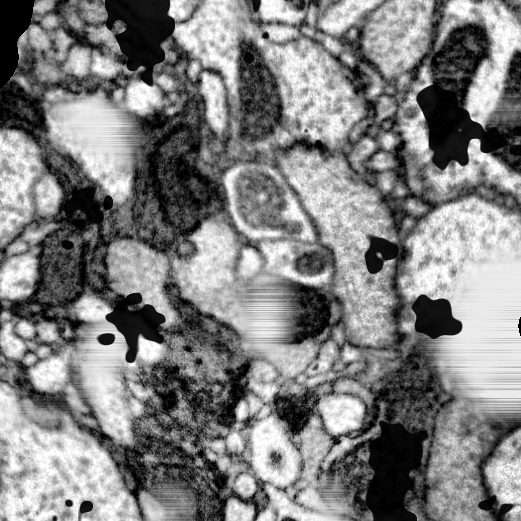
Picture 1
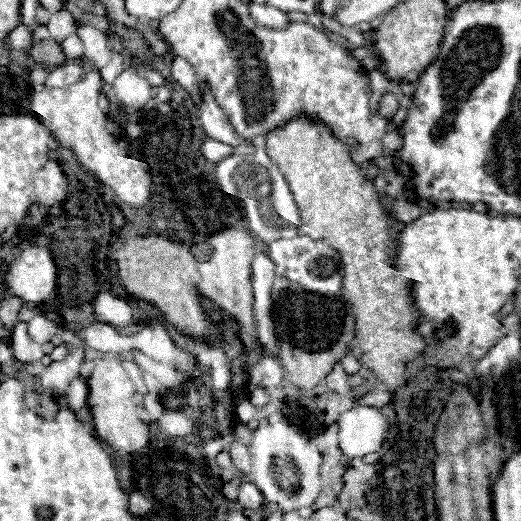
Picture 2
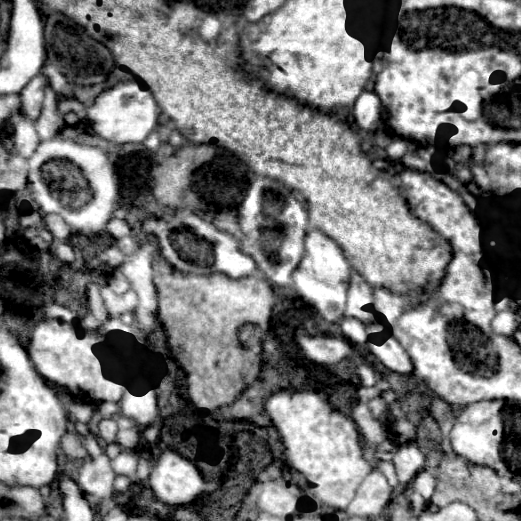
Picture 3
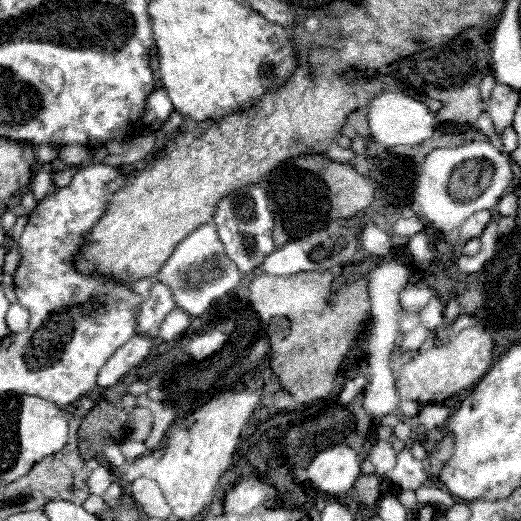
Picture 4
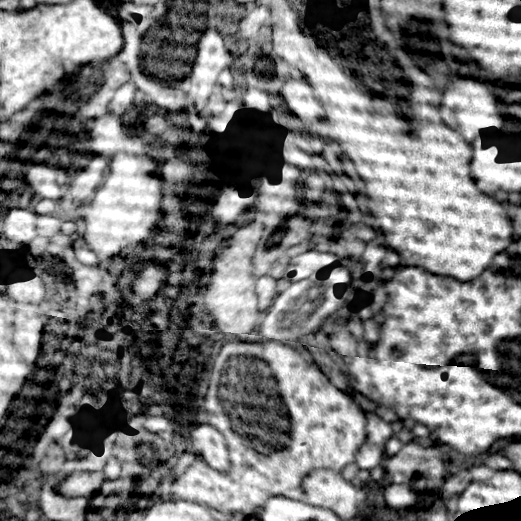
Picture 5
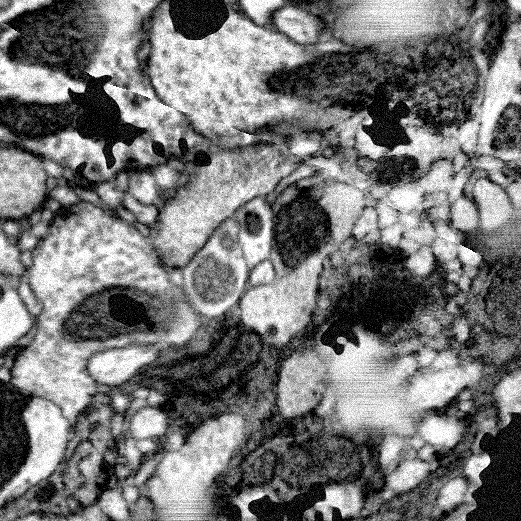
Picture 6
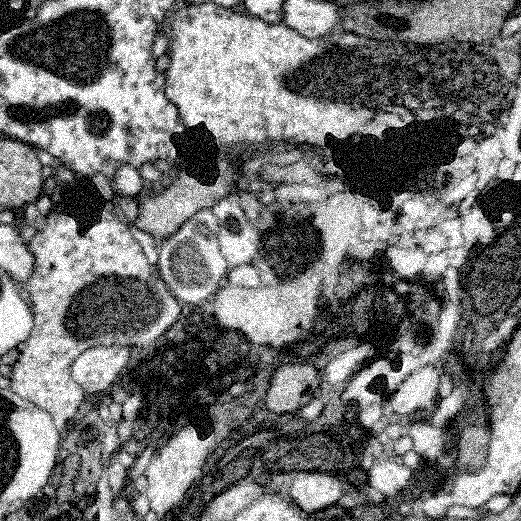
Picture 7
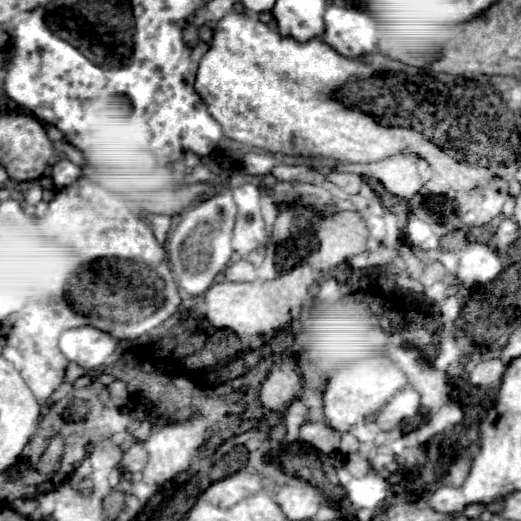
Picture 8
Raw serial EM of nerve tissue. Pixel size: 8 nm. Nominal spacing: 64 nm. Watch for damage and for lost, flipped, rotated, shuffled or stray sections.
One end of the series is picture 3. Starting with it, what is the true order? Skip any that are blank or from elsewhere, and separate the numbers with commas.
3, 4, 2, 1, 6, 7, 8, 5

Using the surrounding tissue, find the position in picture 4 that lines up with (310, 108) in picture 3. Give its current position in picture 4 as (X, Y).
(214, 111)

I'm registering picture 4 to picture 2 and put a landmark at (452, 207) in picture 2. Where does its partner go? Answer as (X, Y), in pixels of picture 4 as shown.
(163, 83)

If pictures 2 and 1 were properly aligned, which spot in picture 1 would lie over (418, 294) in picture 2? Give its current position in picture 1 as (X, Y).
(411, 290)

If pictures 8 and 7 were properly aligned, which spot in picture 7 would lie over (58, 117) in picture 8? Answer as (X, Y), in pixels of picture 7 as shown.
(43, 140)

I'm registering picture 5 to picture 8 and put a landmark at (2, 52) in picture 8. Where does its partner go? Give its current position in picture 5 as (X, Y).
(510, 456)

